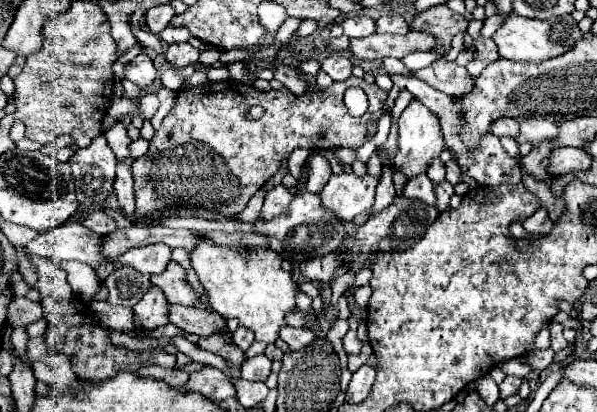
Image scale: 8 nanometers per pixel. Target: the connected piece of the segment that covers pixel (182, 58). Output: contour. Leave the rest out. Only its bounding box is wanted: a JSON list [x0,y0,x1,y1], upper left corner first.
[165,43,201,67]

